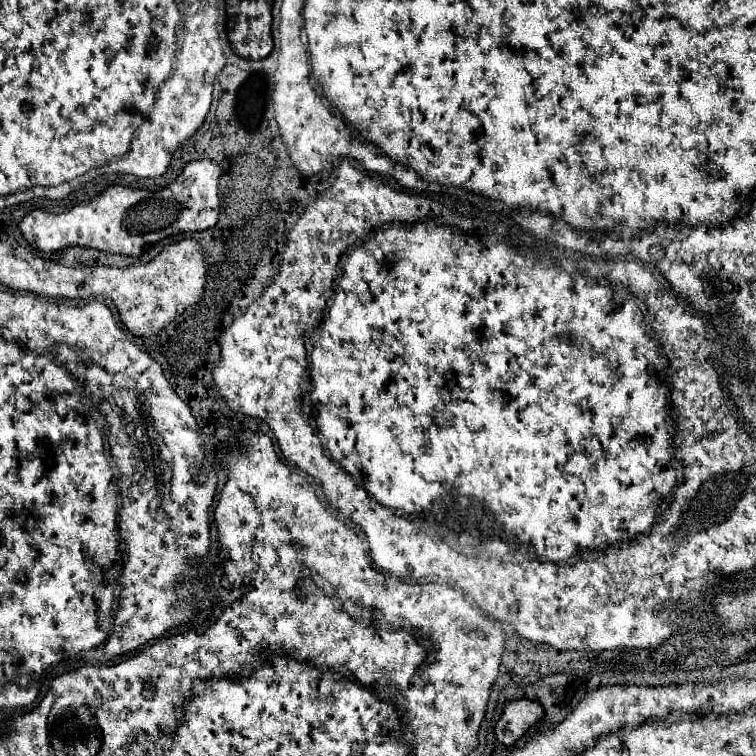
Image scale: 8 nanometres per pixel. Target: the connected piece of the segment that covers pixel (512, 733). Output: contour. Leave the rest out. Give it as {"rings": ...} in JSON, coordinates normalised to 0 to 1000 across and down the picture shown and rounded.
{"rings":[[[676,926],[655,958],[655,974],[663,984],[679,987],[713,950],[718,950],[718,937],[713,929]]]}

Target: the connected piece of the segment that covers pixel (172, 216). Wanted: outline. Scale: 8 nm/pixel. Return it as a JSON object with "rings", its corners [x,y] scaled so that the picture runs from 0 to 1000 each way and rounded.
{"rings":[[[284,212],[250,214],[229,243],[210,254],[147,246],[118,267],[107,267],[89,280],[67,283],[60,278],[38,280],[25,302],[33,317],[57,333],[75,333],[89,325],[115,325],[147,336],[187,339],[192,325],[202,325],[239,307],[266,307],[290,291],[290,235],[295,222]]]}

